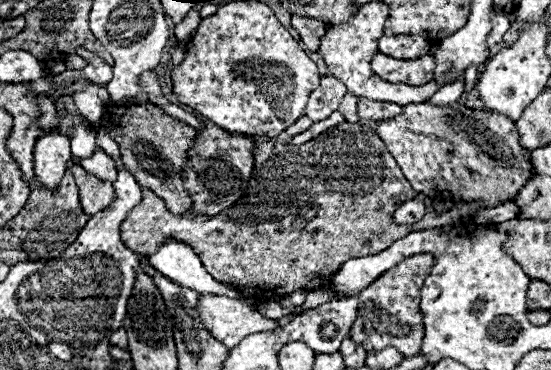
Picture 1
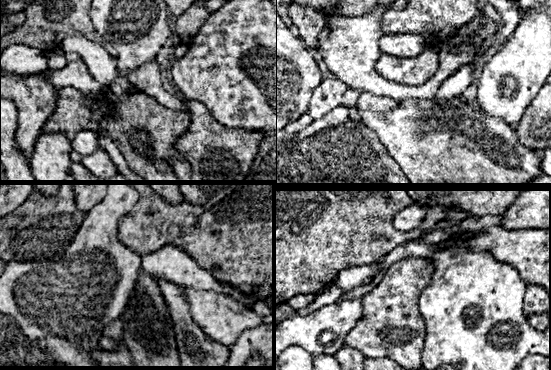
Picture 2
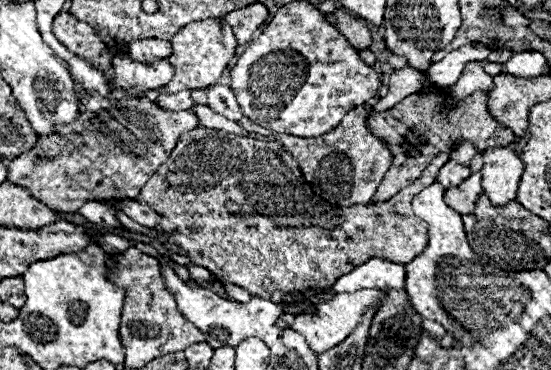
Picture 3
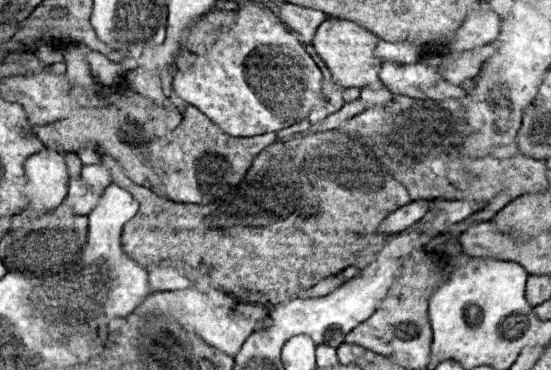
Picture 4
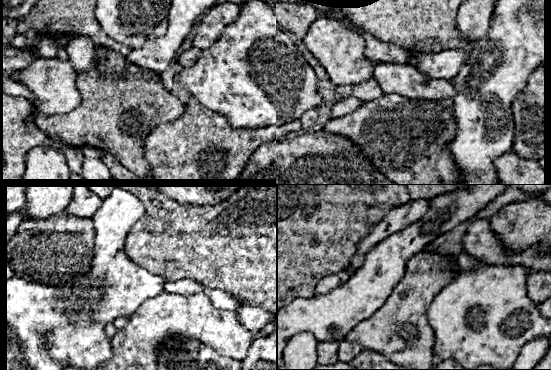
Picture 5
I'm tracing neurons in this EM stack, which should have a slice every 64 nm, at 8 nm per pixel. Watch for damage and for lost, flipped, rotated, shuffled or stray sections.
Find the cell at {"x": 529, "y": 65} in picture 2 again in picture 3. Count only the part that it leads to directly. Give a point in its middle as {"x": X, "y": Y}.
{"x": 39, "y": 81}

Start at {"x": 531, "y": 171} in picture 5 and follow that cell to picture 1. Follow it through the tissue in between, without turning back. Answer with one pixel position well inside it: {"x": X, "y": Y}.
{"x": 449, "y": 152}

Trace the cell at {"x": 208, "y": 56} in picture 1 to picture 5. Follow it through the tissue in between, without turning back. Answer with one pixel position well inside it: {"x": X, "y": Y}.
{"x": 260, "y": 73}

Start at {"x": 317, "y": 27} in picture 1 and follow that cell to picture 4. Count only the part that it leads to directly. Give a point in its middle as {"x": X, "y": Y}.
{"x": 305, "y": 21}

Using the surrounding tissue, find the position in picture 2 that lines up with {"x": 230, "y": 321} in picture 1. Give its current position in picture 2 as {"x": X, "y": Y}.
{"x": 226, "y": 317}

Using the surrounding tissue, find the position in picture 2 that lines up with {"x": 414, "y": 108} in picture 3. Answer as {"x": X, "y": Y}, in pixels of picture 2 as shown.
{"x": 136, "y": 102}

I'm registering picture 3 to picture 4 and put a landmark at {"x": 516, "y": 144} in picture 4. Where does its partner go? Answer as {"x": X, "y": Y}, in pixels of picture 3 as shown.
{"x": 34, "y": 144}

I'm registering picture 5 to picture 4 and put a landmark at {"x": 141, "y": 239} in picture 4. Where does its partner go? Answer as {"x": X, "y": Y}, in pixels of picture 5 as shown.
{"x": 147, "y": 241}

